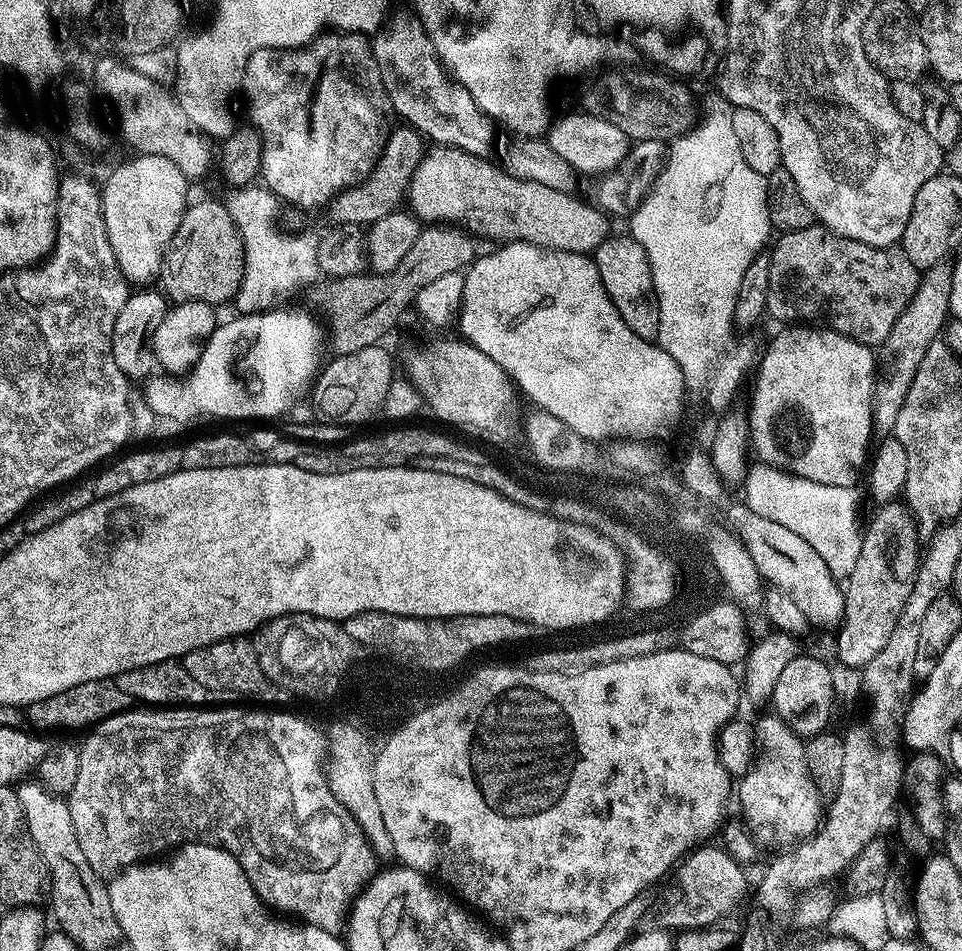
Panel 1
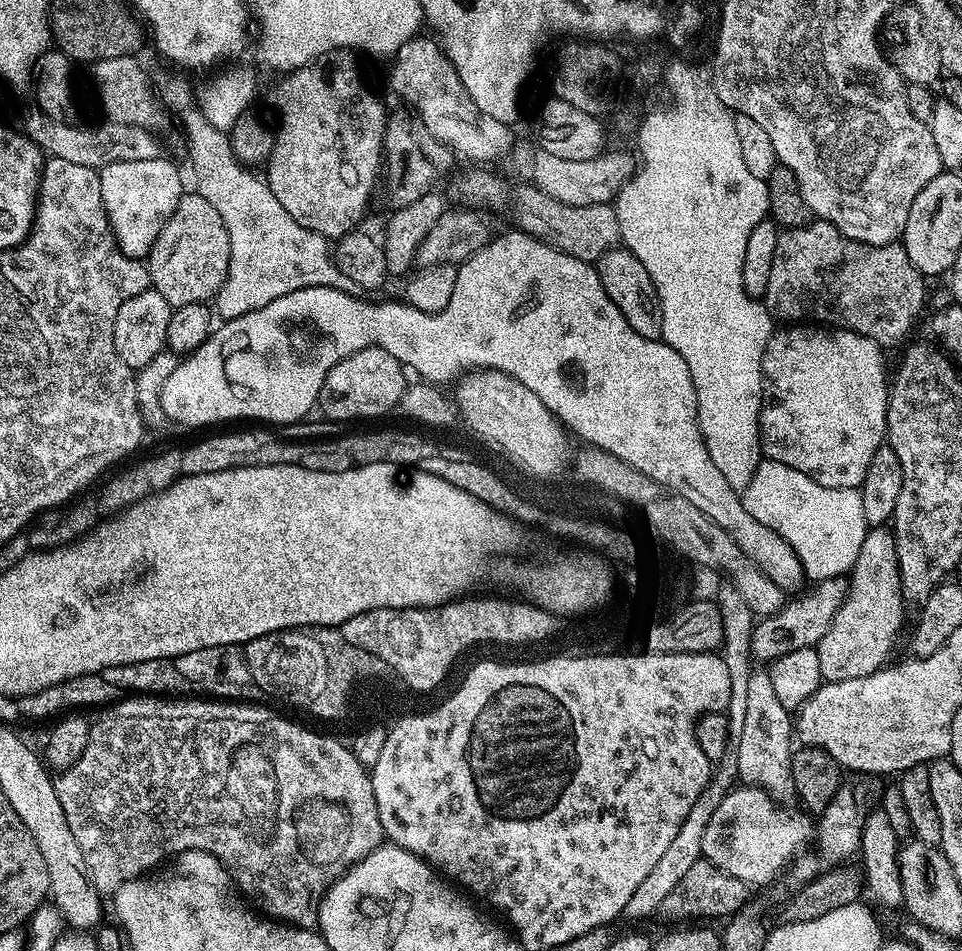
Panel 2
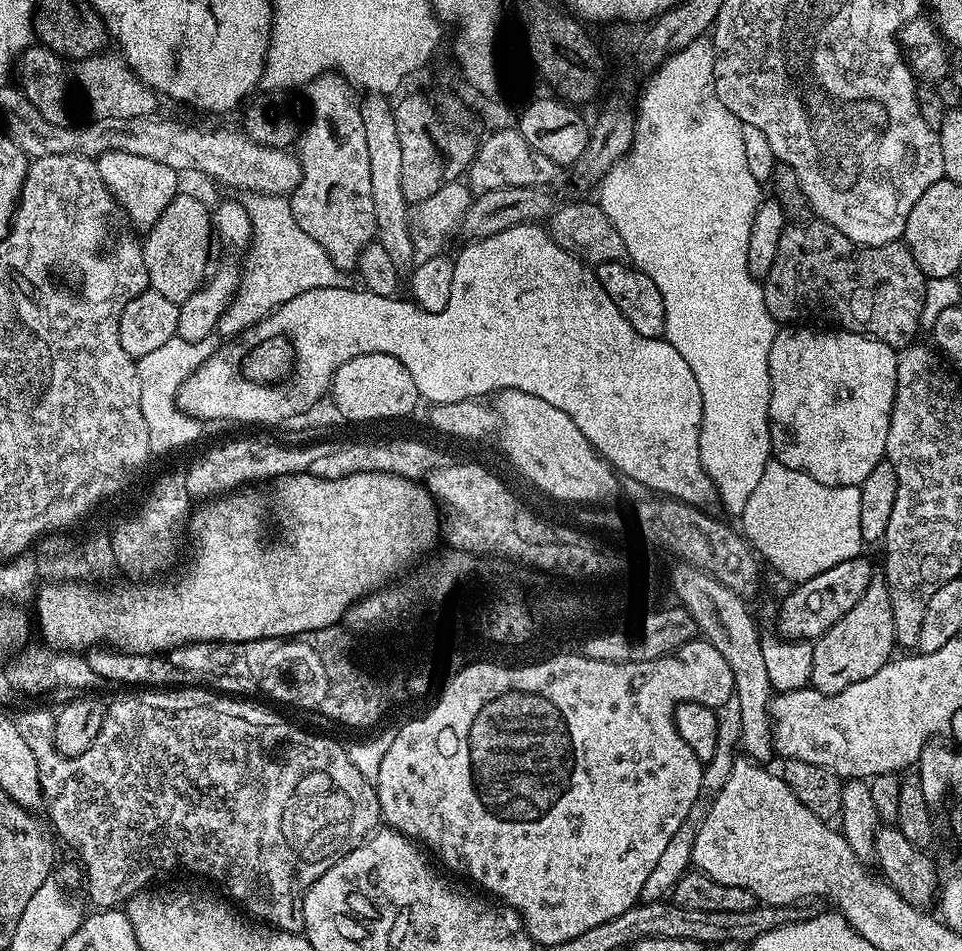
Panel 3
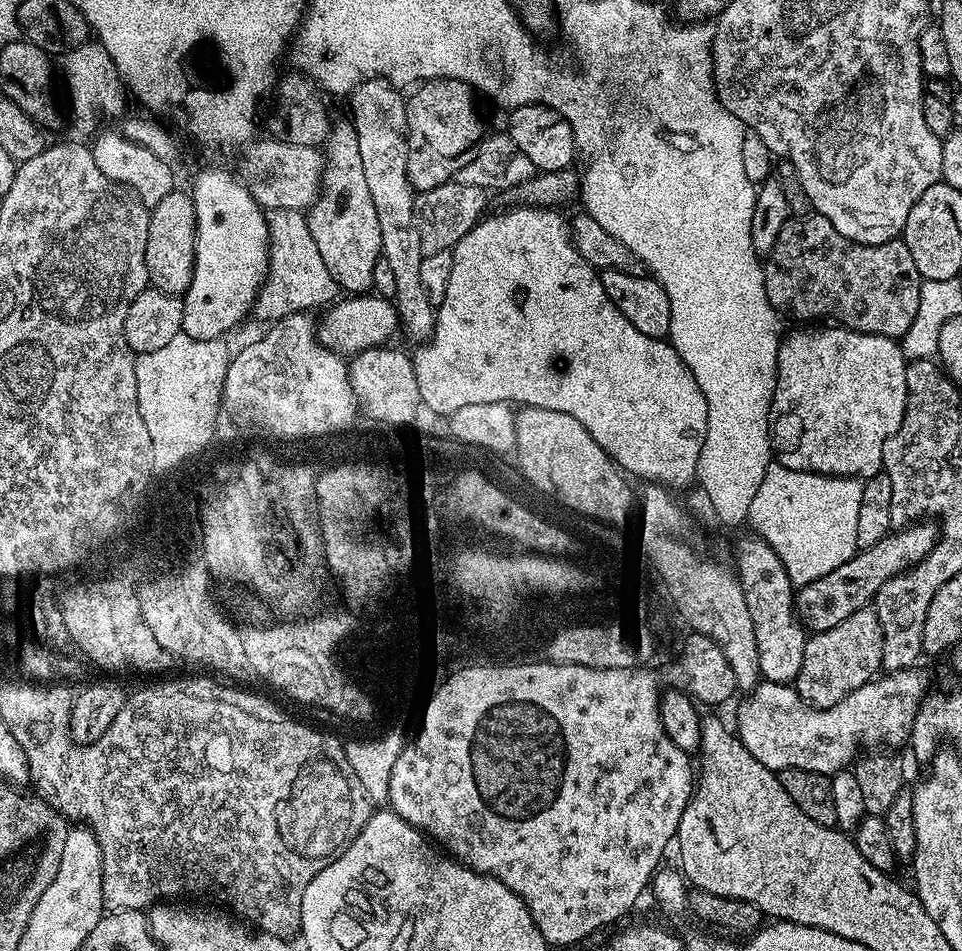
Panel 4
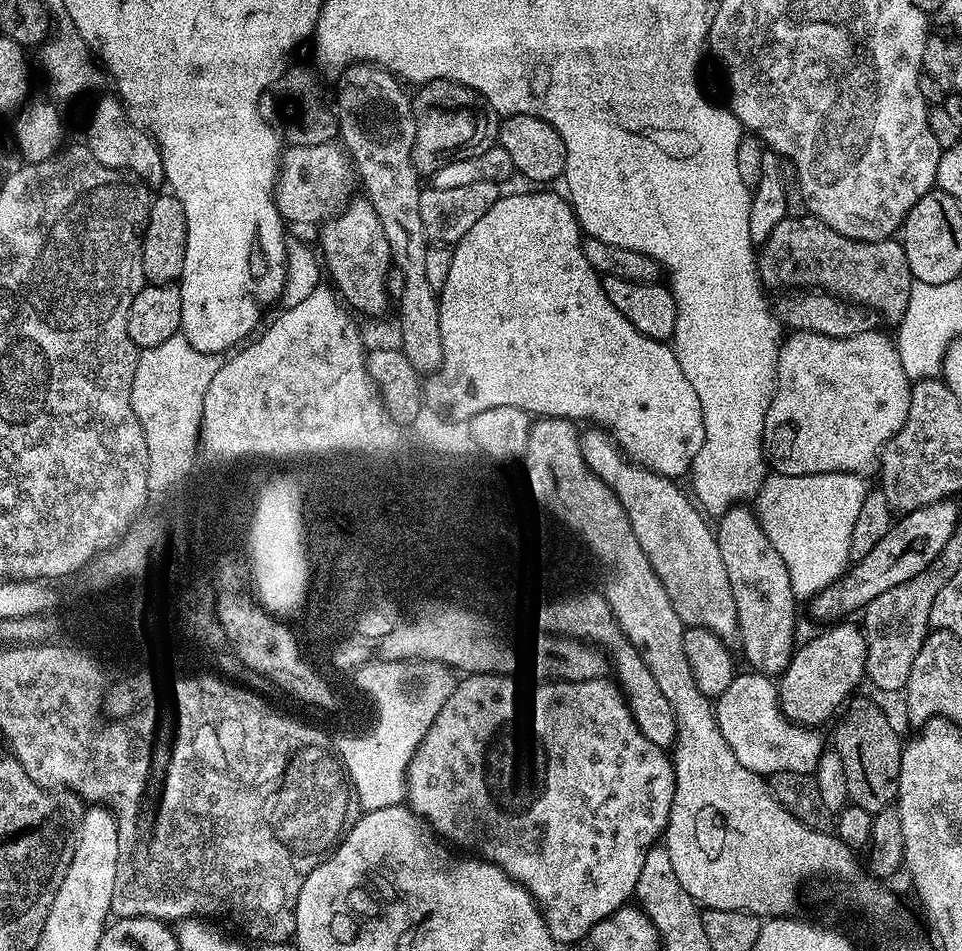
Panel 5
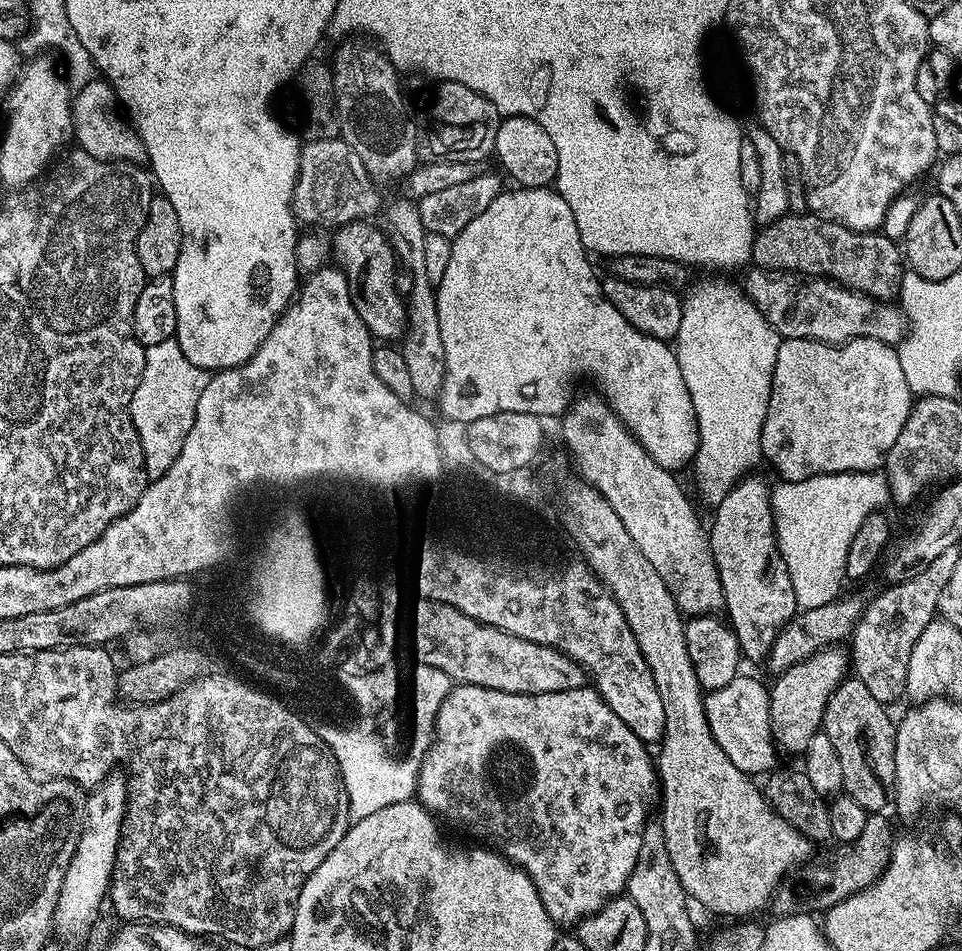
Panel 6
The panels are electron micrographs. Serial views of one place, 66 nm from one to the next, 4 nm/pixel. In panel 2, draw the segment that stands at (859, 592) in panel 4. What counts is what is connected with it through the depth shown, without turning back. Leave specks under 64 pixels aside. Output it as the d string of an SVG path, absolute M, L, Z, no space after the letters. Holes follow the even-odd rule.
M828 576L815 581L809 592L801 591L787 601L784 607L772 616L765 616L755 625L752 631L752 654L758 661L771 662L790 654L794 650L815 648L820 643L822 634L830 630L830 622L834 622L834 614L842 606L848 594L847 579L840 576Z

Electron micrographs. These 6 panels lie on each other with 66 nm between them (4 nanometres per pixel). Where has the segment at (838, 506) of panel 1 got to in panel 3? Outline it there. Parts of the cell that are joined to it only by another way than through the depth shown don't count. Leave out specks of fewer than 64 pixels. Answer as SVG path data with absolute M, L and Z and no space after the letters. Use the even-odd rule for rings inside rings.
M800 472L800 484L786 484L786 474L782 478L782 502L780 500L750 500L744 508L762 508L762 506L780 506L780 514L772 514L772 526L760 526L758 530L742 530L745 540L761 557L763 555L776 567L776 572L793 585L822 574L822 570L830 570L830 566L838 566L838 562L846 562L850 558L861 555L862 538L859 525L859 487L826 486L804 472Z

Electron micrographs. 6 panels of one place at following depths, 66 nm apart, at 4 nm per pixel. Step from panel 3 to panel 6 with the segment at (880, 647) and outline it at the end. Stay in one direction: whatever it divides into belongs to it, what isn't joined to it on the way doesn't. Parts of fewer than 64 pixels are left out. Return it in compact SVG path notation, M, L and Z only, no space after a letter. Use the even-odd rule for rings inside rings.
M840 646L823 648L823 650L816 652L810 658L806 658L802 663L790 666L785 672L779 673L779 675L775 677L776 681L770 684L768 701L770 702L772 735L775 743L779 745L783 751L785 748L788 752L796 751L796 754L801 753L803 748L810 742L812 735L821 731L824 723L826 702L830 698L830 694L834 694L834 690L843 682L850 672L849 653L845 651L845 649L843 652L842 649L843 647Z

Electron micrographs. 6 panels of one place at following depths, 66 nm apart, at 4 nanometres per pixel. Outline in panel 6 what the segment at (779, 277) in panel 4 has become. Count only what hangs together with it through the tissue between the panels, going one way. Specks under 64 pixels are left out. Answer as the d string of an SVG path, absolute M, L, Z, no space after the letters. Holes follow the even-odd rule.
M789 214L772 224L763 225L752 237L751 263L757 269L769 272L795 272L802 276L822 276L843 284L845 288L853 288L876 300L891 301L900 291L900 280L906 271L906 261L902 248L889 236L874 232L856 232L837 224L835 220L826 220L815 214Z

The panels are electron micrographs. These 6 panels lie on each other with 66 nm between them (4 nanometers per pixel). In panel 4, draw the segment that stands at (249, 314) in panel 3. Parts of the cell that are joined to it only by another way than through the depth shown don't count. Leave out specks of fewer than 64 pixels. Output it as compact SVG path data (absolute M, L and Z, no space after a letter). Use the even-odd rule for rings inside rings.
M281 208L271 209L267 213L269 264L268 278L264 280L259 294L252 305L253 318L275 323L292 313L311 311L312 306L333 303L340 294L340 289L330 270L322 261L322 254L310 235L307 217L301 212L284 211Z

